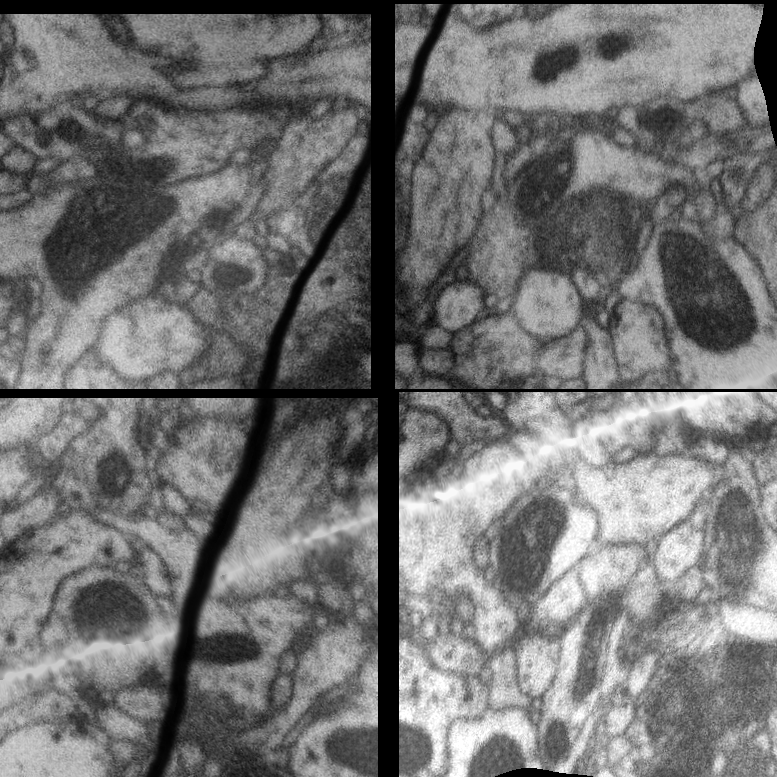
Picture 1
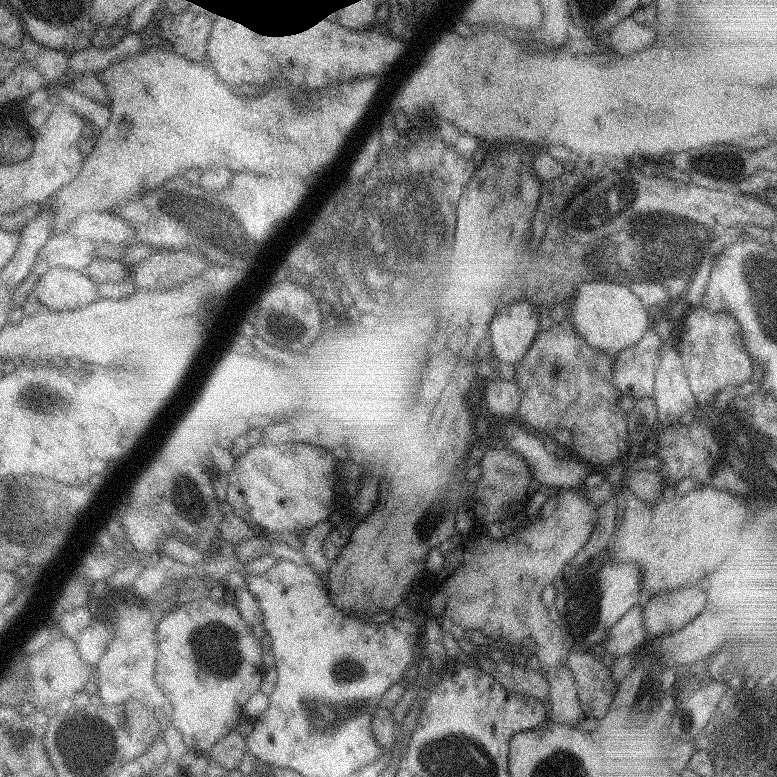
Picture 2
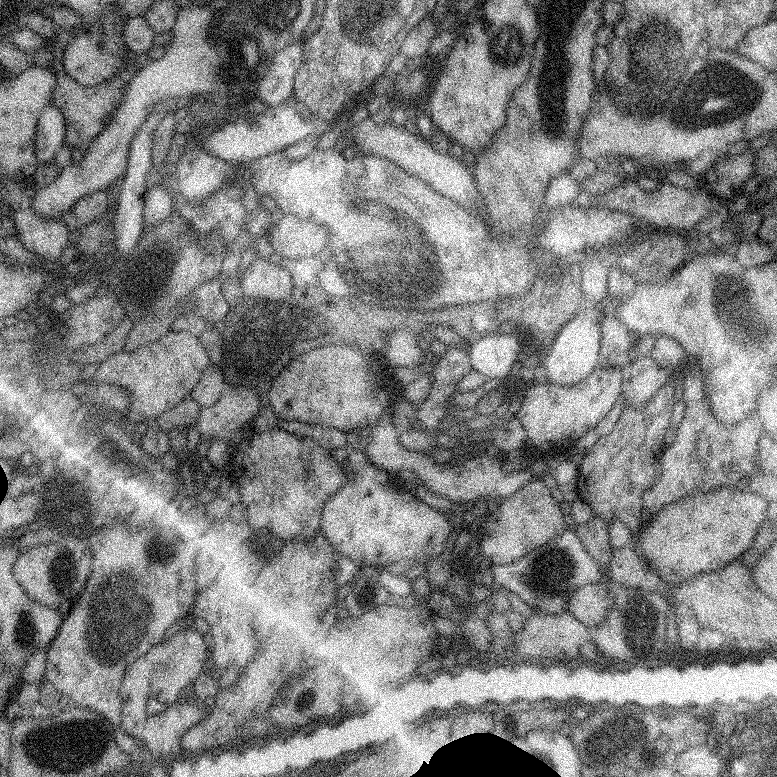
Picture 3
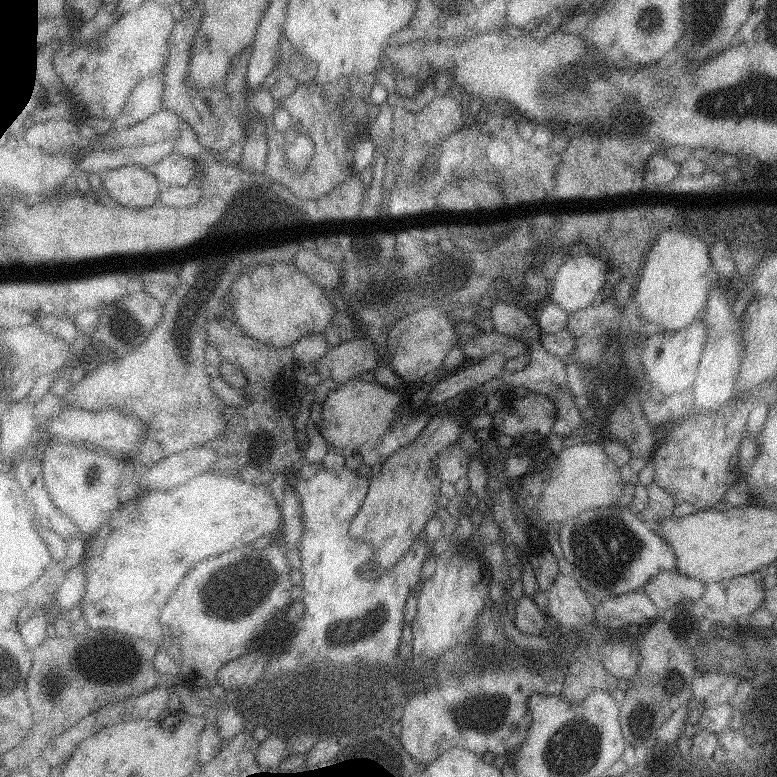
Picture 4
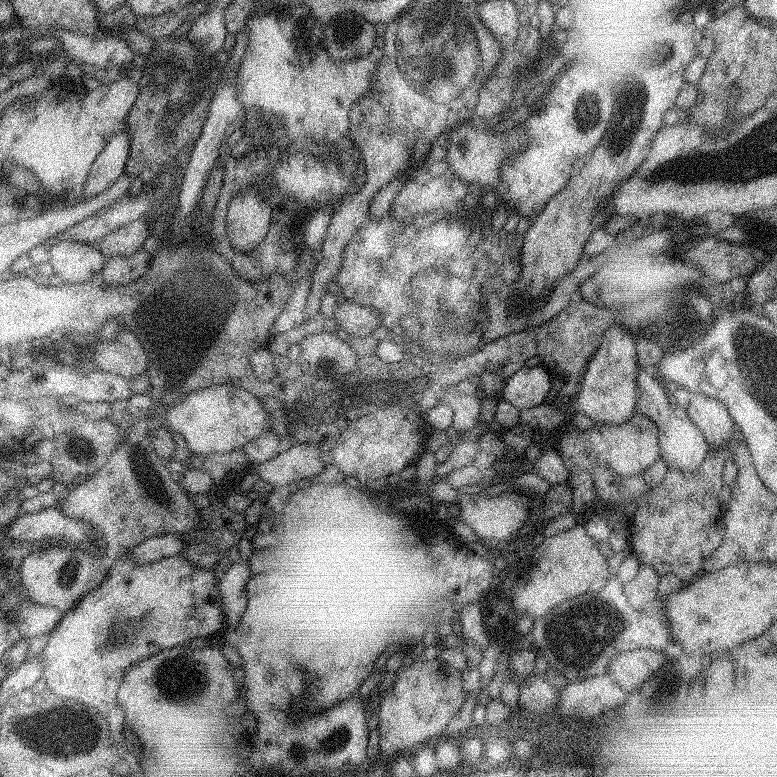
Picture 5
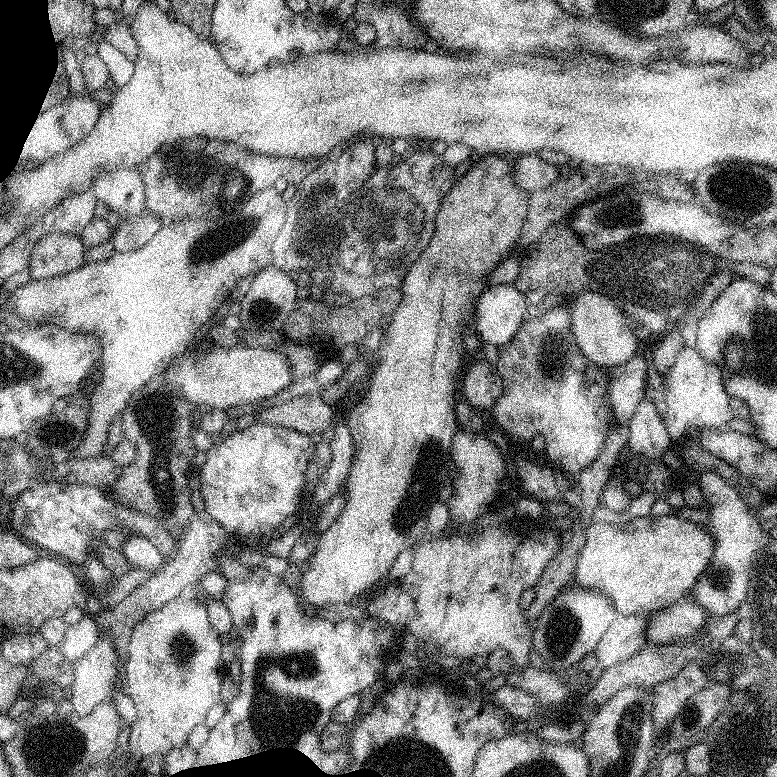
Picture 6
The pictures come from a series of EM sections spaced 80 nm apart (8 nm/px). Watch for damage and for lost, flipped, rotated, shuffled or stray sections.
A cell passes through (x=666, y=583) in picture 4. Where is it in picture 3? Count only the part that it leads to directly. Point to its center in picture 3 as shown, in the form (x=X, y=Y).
(x=587, y=606)

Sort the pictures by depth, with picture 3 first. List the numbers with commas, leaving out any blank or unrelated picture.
3, 5, 4, 1, 2, 6

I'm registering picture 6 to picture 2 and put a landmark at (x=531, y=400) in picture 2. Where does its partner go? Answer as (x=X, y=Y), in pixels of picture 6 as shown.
(x=510, y=391)

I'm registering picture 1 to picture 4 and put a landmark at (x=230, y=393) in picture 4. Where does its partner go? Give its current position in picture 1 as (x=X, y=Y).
(x=85, y=427)

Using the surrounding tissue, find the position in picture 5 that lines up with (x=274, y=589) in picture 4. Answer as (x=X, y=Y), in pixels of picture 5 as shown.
(x=222, y=688)

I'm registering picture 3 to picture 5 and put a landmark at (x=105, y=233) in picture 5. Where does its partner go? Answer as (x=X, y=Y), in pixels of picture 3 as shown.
(x=65, y=212)

